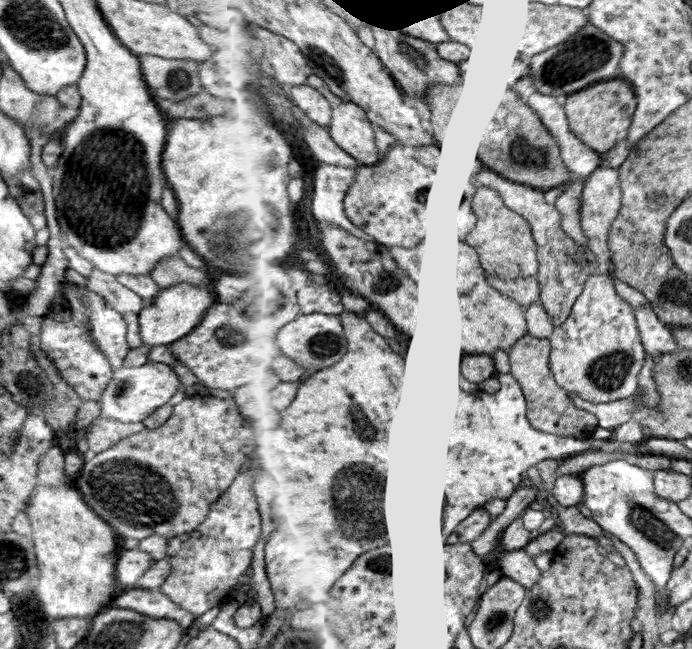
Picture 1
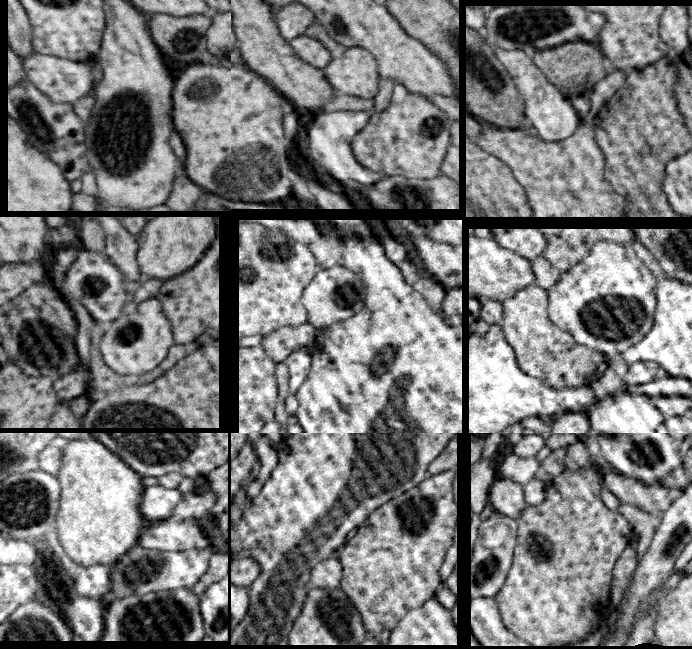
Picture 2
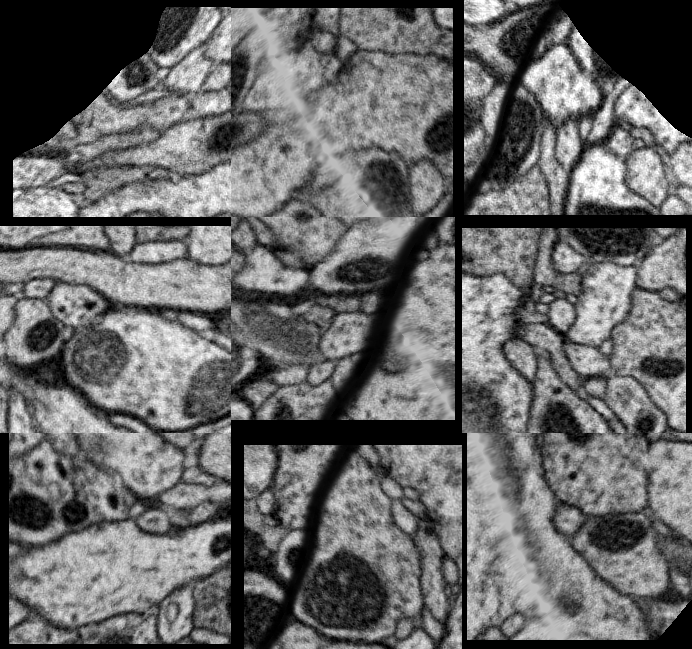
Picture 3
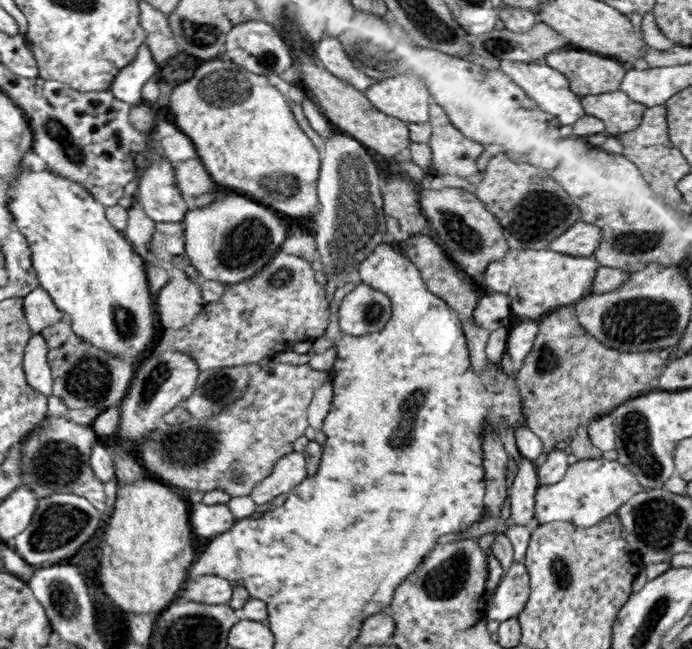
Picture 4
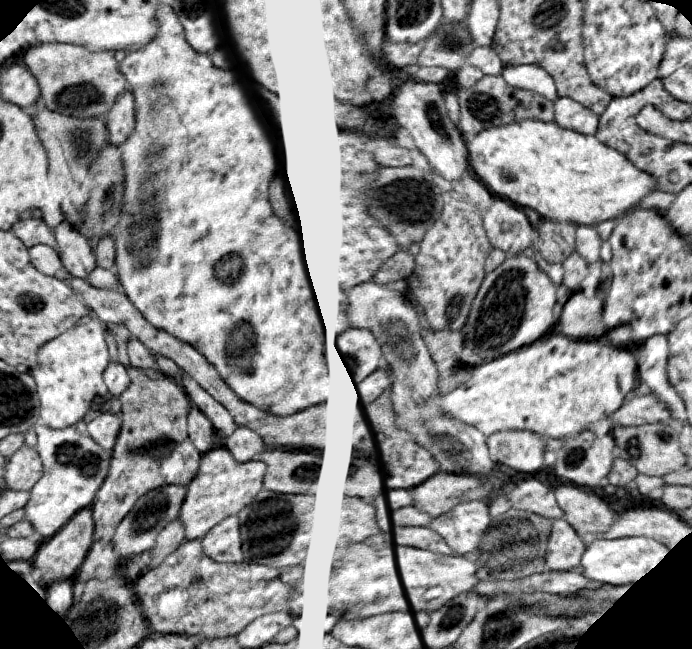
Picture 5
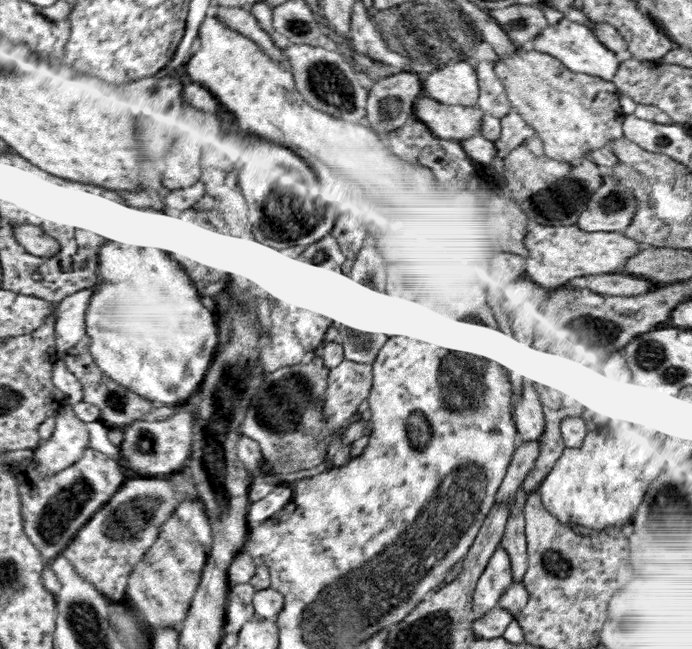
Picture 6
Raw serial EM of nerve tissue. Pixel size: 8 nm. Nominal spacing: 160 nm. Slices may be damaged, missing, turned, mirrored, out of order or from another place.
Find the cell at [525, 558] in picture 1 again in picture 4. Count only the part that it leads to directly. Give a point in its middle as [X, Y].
[522, 491]

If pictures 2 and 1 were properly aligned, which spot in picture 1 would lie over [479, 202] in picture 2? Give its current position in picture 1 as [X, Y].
[497, 255]

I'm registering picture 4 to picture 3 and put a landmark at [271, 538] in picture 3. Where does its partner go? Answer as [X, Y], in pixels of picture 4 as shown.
[163, 327]

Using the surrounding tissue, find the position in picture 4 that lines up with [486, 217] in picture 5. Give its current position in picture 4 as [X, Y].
[197, 326]

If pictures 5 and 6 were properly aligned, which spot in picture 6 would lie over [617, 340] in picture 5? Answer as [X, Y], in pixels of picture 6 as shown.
[192, 90]

